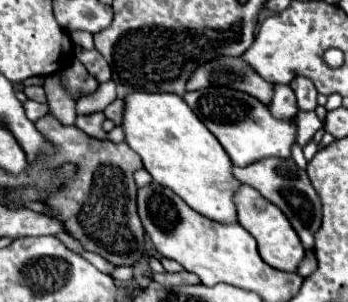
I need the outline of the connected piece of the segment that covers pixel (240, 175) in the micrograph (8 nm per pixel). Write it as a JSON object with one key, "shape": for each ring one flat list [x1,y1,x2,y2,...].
{"shape":[[268,157,262,161,254,161,252,165,246,165,246,167,234,167,232,173,240,183,246,183,246,185,258,189,262,197,266,197,270,203,274,203,288,217,288,221,292,223,294,231,298,233,304,249,314,249,314,233,320,229,322,205,320,205,320,197,316,195,312,183,308,181,308,175,304,169,300,169,292,159]]}

